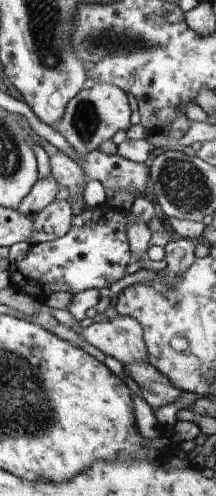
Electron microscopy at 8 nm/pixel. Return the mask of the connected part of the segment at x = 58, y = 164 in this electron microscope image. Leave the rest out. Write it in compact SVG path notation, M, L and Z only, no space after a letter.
M60 151L51 156L50 161L54 179L62 188L69 191L68 200L75 205L75 199L79 195L84 196L86 191L86 187L83 187L83 185L87 185L84 168L77 161L73 161L71 157L67 157L65 153Z

